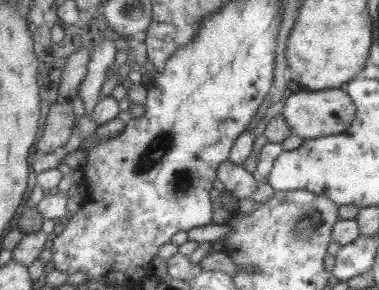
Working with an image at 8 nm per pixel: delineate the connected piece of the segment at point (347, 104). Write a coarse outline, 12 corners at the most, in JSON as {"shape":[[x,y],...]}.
{"shape":[[339,88],[291,93],[281,115],[302,139],[340,134],[356,107]]}

